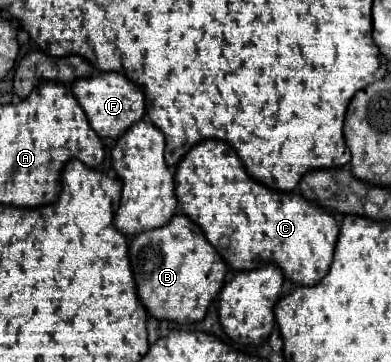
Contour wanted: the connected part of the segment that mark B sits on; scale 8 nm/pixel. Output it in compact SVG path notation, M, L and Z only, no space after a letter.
M184 213L174 215L164 227L142 231L132 237L130 261L138 297L144 307L154 317L176 323L204 319L210 301L220 293L228 275L224 259L220 259L216 249L204 239L200 227Z

